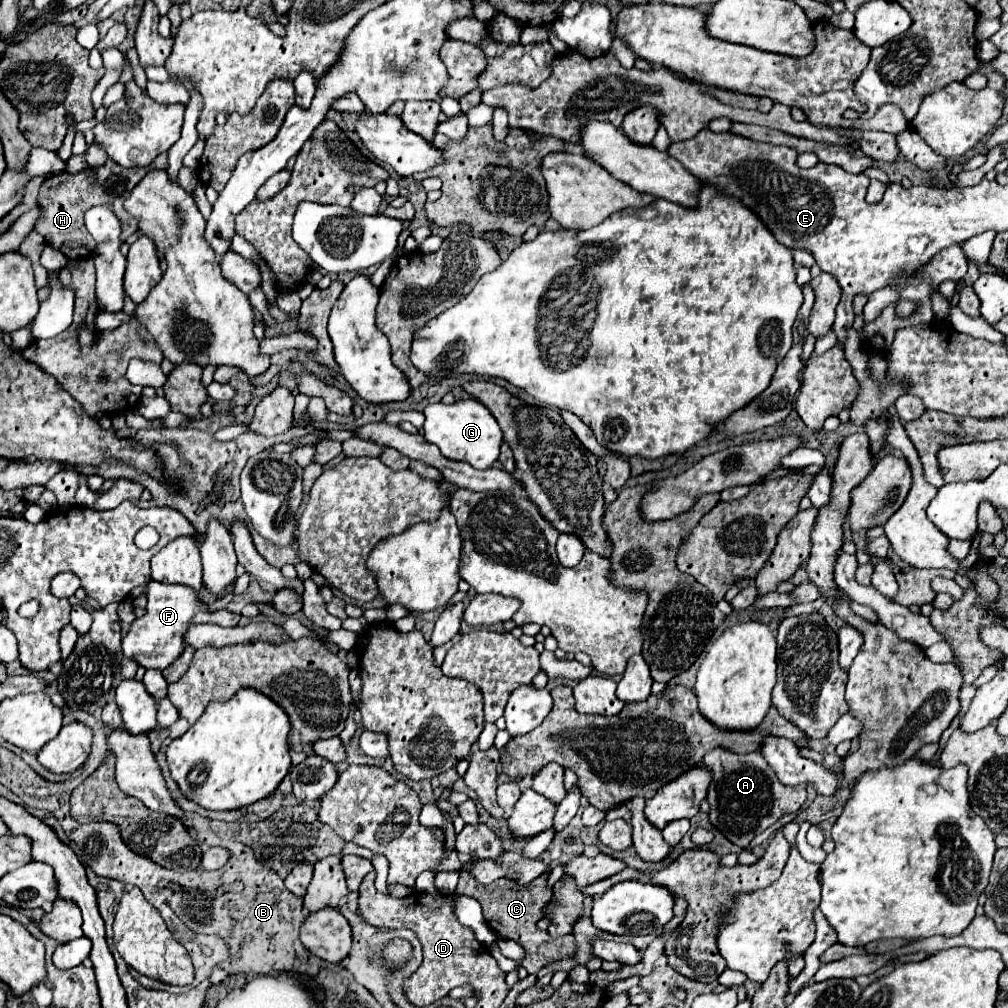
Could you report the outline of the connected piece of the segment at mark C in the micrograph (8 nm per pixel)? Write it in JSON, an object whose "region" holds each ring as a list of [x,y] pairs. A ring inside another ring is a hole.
{"region":[[[471,859],[463,865],[461,869],[461,879],[459,879],[459,885],[455,889],[457,895],[469,895],[469,897],[475,897],[481,907],[483,907],[483,915],[485,915],[485,921],[489,923],[489,927],[499,935],[499,937],[507,937],[507,939],[513,939],[517,941],[527,957],[523,959],[523,967],[529,971],[529,973],[537,973],[541,967],[545,967],[547,963],[555,961],[555,959],[563,959],[563,957],[569,957],[575,953],[577,949],[577,943],[573,939],[573,935],[563,935],[563,937],[557,937],[553,939],[547,931],[541,931],[537,929],[537,921],[543,917],[541,915],[541,907],[543,903],[547,903],[547,899],[551,899],[551,887],[547,885],[547,877],[551,873],[551,865],[547,867],[545,873],[541,873],[537,879],[533,879],[529,885],[521,885],[517,883],[515,879],[509,879],[509,877],[501,877],[499,881],[493,881],[489,885],[483,885],[479,883],[473,875],[471,875],[471,867],[475,867],[479,859]]]}

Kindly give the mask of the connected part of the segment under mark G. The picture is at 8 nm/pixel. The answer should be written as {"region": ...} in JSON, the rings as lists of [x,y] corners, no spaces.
{"region":[[[461,399],[451,405],[439,401],[427,405],[423,409],[425,425],[423,435],[429,443],[437,445],[443,457],[453,461],[467,461],[475,469],[487,469],[499,459],[499,447],[503,443],[503,433],[495,421],[495,417],[487,411],[487,407],[477,399]]]}

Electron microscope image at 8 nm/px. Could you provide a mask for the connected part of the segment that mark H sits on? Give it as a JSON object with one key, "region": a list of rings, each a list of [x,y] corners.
{"region":[[[107,159],[101,167],[85,169],[81,173],[77,173],[77,175],[71,175],[71,173],[63,171],[63,173],[59,173],[59,177],[57,175],[47,177],[43,181],[43,185],[39,189],[39,197],[37,197],[39,219],[35,223],[35,231],[41,233],[47,239],[47,243],[57,247],[69,259],[89,257],[91,251],[95,249],[95,241],[87,233],[83,217],[91,207],[105,205],[121,219],[123,241],[125,241],[129,235],[137,233],[137,227],[135,227],[135,219],[123,209],[123,201],[127,199],[127,195],[131,193],[131,189],[135,187],[135,183],[139,183],[139,179],[143,175],[147,175],[147,167],[131,167],[131,169],[127,169],[127,167],[121,167],[119,163],[115,163],[113,159]]]}

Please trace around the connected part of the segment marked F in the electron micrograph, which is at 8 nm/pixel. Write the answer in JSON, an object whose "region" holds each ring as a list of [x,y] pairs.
{"region":[[[149,581],[143,587],[137,587],[131,593],[147,593],[147,609],[145,615],[135,619],[131,623],[129,633],[123,637],[123,653],[131,659],[135,659],[139,665],[143,665],[145,669],[165,669],[169,667],[169,663],[179,657],[185,649],[185,639],[183,633],[187,633],[187,629],[193,623],[215,623],[221,627],[235,627],[241,619],[239,613],[231,613],[227,609],[217,609],[211,611],[207,603],[203,603],[199,599],[199,591],[195,591],[193,587],[187,585],[171,585],[171,583],[159,583],[159,581]]]}

